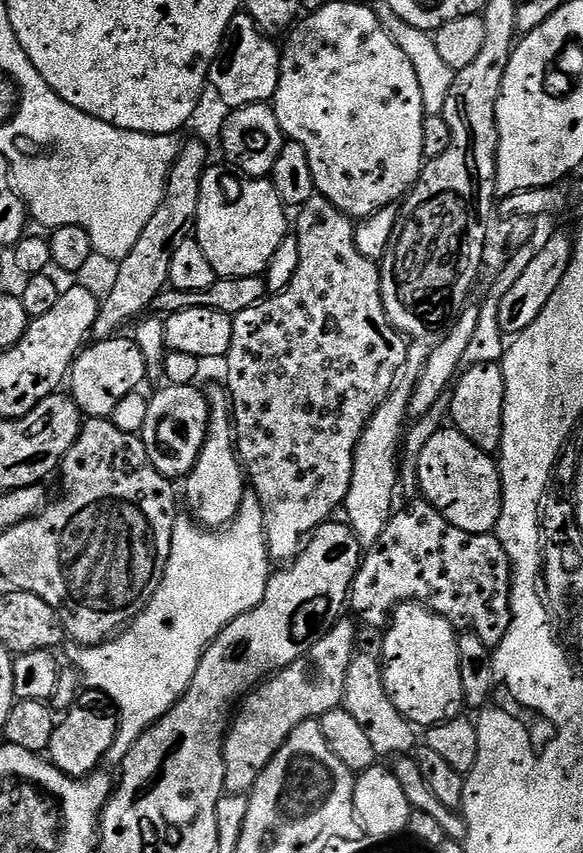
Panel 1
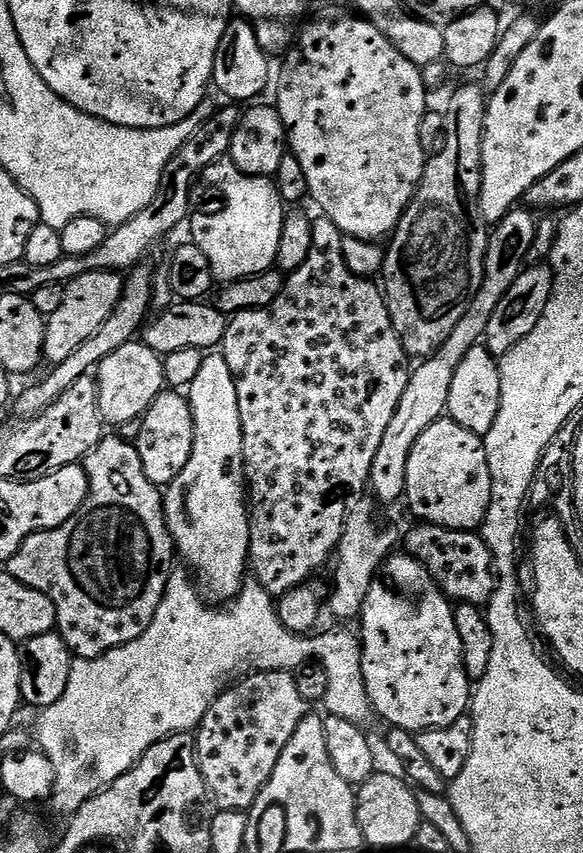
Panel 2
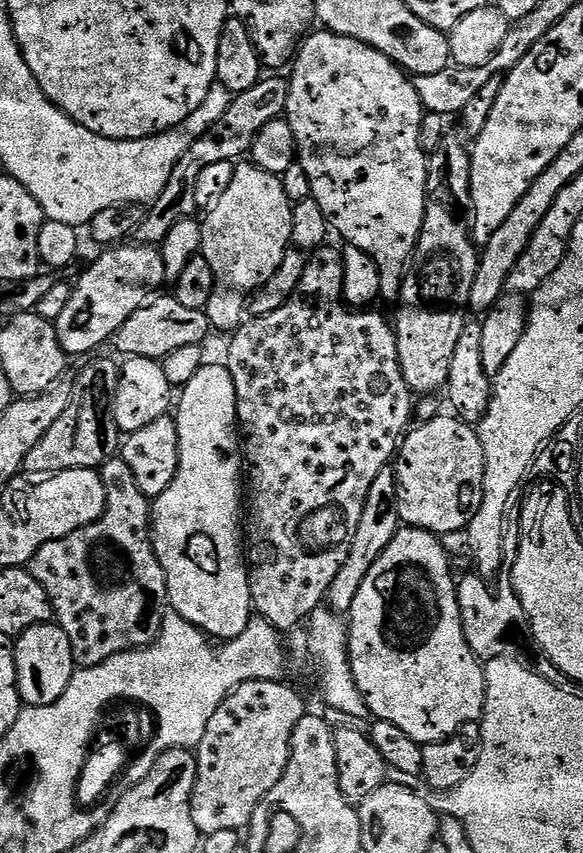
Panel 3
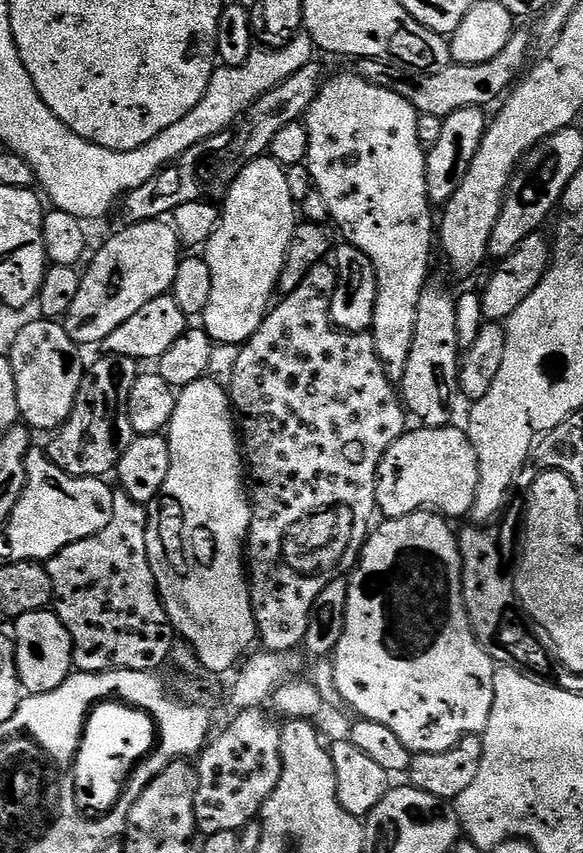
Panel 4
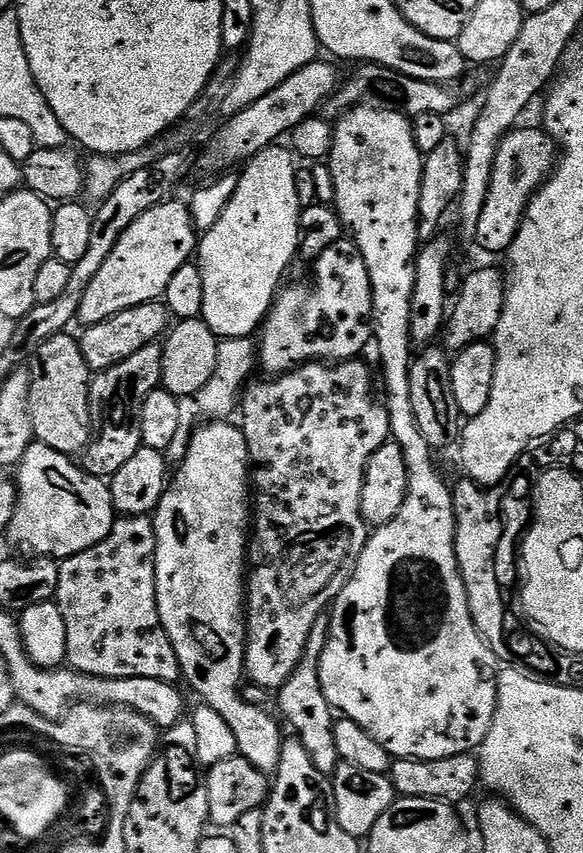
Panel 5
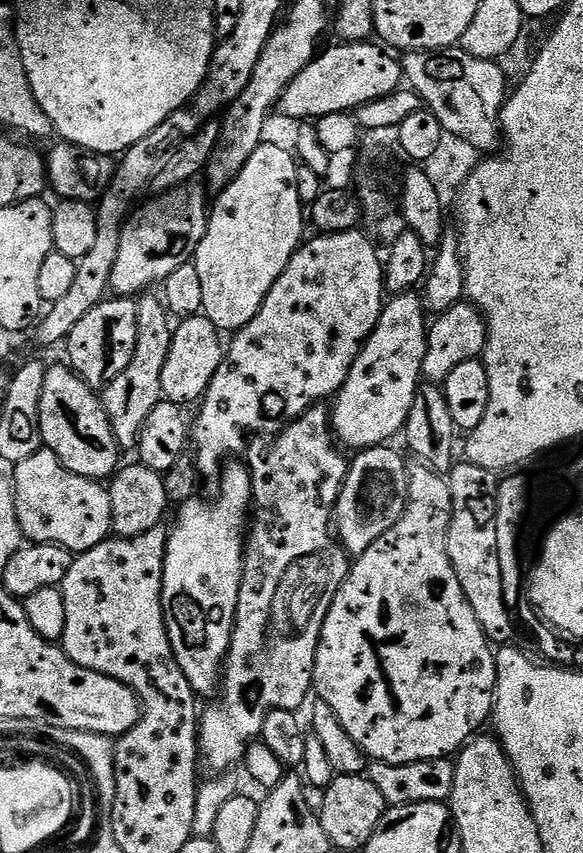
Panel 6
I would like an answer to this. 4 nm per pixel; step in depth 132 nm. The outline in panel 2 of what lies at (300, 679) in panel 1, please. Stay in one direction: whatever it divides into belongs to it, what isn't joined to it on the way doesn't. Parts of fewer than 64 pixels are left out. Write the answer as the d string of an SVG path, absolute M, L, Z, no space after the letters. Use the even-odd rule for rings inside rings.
M253 671L251 674L245 675L243 679L236 682L241 682L241 684L233 683L217 695L210 710L206 710L200 727L195 729L196 761L202 770L202 778L208 787L211 803L213 805L216 803L215 807L219 811L238 810L243 812L251 809L252 803L274 774L274 768L278 758L282 758L282 750L286 746L286 742L290 742L294 730L298 730L298 722L302 722L302 718L310 715L308 700L300 693L294 677L296 676L291 671Z

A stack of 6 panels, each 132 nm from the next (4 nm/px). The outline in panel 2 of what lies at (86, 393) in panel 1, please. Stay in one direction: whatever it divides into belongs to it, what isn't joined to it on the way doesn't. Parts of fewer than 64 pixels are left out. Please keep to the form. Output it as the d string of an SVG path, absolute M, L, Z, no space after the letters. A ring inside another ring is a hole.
M133 342L114 350L114 354L110 354L110 358L106 358L95 369L94 379L100 416L108 426L135 425L152 405L154 398L158 398L158 394L166 388L164 362L160 353L150 350L150 346L142 342Z

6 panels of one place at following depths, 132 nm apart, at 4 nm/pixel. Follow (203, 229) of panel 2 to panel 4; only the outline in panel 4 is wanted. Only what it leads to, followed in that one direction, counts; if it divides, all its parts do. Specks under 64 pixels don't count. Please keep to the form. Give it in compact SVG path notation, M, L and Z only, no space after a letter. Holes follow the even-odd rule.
M265 154L243 166L245 168L228 188L220 221L206 245L210 294L202 327L216 344L245 344L254 330L262 326L273 303L272 292L274 296L280 283L284 255L292 244L298 223L298 204L290 194L284 165Z

